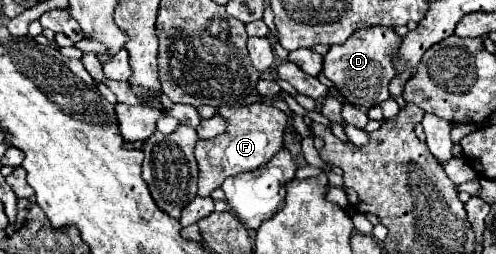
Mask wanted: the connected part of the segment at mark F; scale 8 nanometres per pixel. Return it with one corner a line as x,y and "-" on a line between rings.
251,104
221,108
217,114
229,120
229,128
211,140
197,140
195,156
199,164
199,196
209,196
213,190
221,188
223,180
229,176
237,176
267,164
267,160
271,160
271,156
283,148
283,130
287,124
287,114
283,110
269,104

